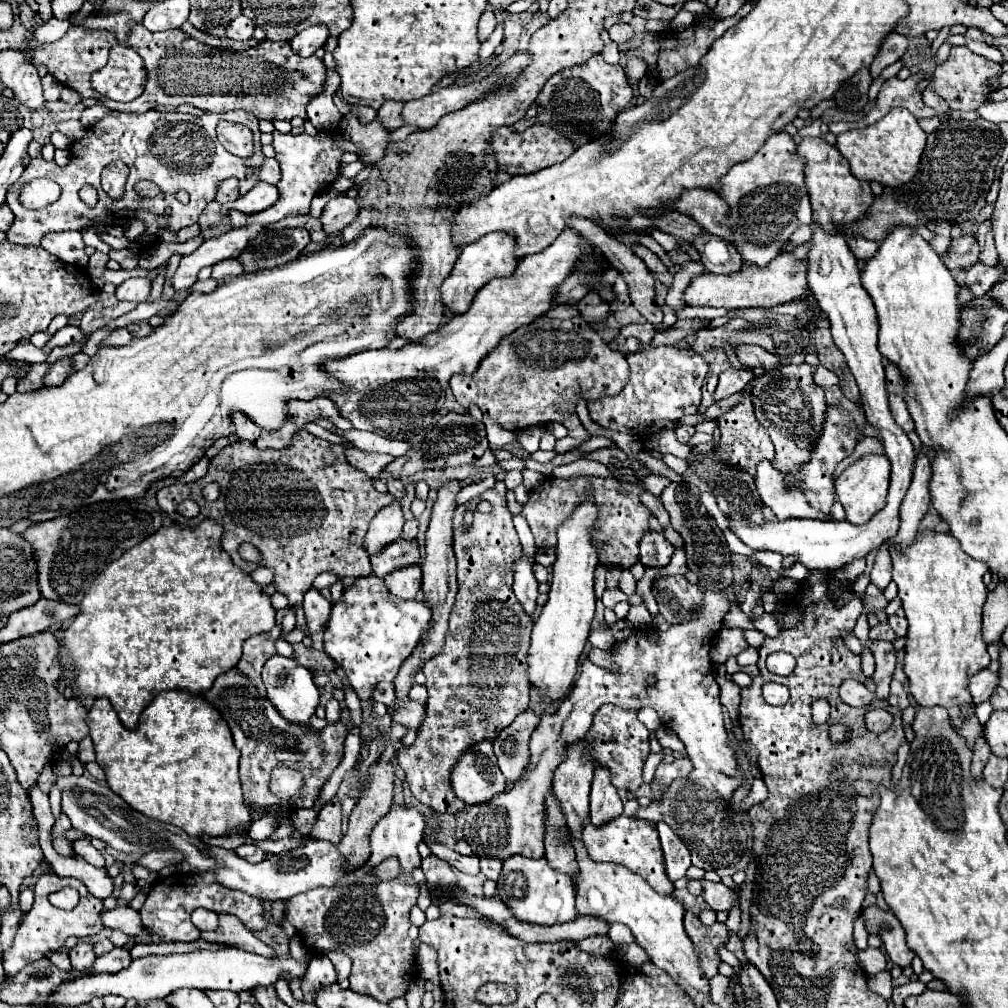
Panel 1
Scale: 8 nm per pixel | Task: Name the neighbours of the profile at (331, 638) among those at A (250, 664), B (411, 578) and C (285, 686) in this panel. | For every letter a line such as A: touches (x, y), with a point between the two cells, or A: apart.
A: apart
B: touches (394, 594)
C: apart

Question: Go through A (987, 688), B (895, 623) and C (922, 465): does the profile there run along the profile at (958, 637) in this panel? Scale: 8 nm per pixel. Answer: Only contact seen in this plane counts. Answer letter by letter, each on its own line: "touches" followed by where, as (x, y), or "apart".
A: touches (968, 684)
B: touches (907, 625)
C: touches (905, 545)

